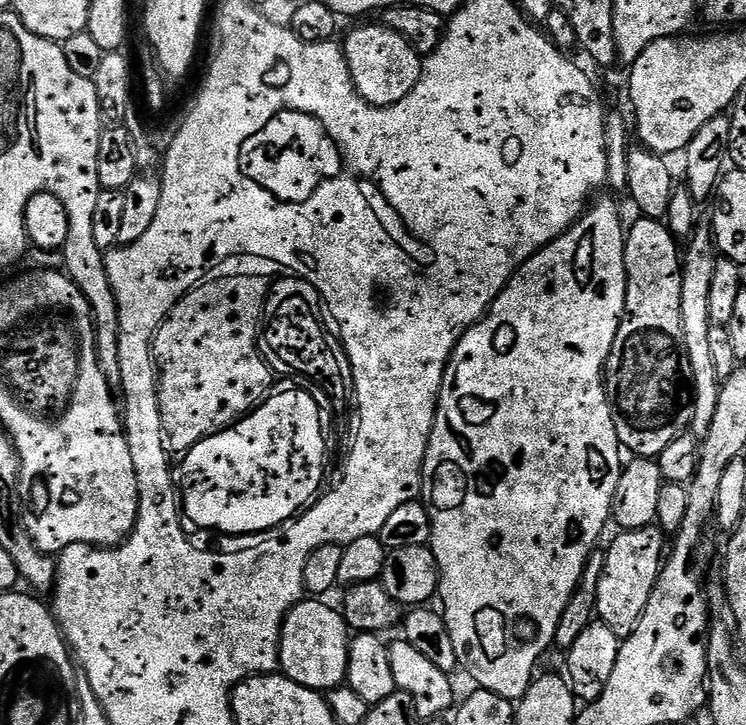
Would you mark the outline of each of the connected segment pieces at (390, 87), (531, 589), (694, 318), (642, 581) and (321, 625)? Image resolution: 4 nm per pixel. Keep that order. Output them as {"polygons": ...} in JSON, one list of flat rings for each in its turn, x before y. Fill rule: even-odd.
{"polygons":[[[383,23,368,24,365,28,356,28,345,40,342,47,346,57,346,72,355,95,375,108,389,108,391,104,402,102,414,90,420,77,422,57,412,43,402,34,385,28]],[[597,199,585,211,584,215,572,225,568,231,561,234,557,240,550,241,546,247,541,248,539,252,535,252,530,259,523,264,512,275,510,282,500,291,498,298,492,303,488,314,473,326,468,328,466,334,462,334,462,338,456,344,452,356,448,359,448,365,444,371,444,381,440,387,440,397,436,403,436,417,434,418,434,426,430,434,430,442,426,446,426,458,424,459,424,478,422,481,422,503,430,514,430,522,432,523,432,539,430,547,434,558,438,562,438,570,440,571,440,591,438,600,444,603,442,607,442,615,446,626,450,630,450,642,454,642,454,654,456,655,457,665,461,669,465,668,474,679,477,680,479,687,486,692,493,692,499,696,505,696,507,700,513,702,519,701,520,697,526,694,526,690,530,687,534,679,534,673,537,671,536,663,544,656,544,651,549,647,553,647,556,639,556,631,558,630,558,622,562,618,562,610,566,610,566,606,570,602,570,598,574,594,574,590,580,587,580,579,584,577,584,571,588,565,588,559,593,552,597,551,600,535,604,532,604,527,610,524,612,520,612,503,614,502,614,494,618,490,618,482,620,481,620,473,622,471,622,460,620,464,620,452,622,453,622,445,618,434,614,430,614,418,612,417,612,407,608,405,608,392,604,389,604,364,608,361,610,350,614,346,614,338,618,334,618,326,624,319,624,307,626,306,626,262,624,261,624,238,626,235,625,225,620,225,620,208,612,200]],[[697,230,687,241,688,249,682,252,682,330,686,342,686,354,690,358,692,371,692,423,691,431,697,437,704,437,714,422,714,410,718,410,718,394,721,381,714,371,712,351,710,351,710,330,713,322,710,318,710,282,714,278,714,266,718,253,714,247,711,231]],[[659,527,639,528,638,530,620,530,609,542,604,552,602,578,598,578,598,602,596,614,599,623,610,626,622,642,638,626,650,594,660,577,662,561,666,556,665,533]],[[305,598,295,604,280,625,279,671,298,686,327,694,348,679,348,645,350,629,343,615,320,598]]]}

